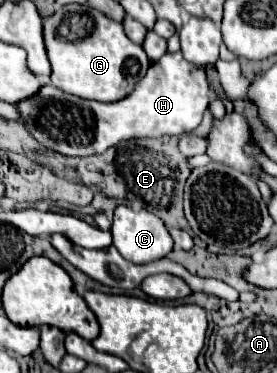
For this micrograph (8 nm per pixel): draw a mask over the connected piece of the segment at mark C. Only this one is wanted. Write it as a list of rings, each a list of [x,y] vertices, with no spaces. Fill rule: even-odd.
[[[119,205],[119,207],[115,209],[111,233],[113,233],[113,245],[117,247],[117,251],[119,251],[127,261],[133,261],[133,263],[137,263],[137,265],[149,263],[149,261],[155,261],[155,259],[161,259],[161,257],[165,257],[165,255],[173,249],[173,239],[171,239],[171,235],[169,235],[169,231],[165,229],[163,221],[161,221],[155,213],[151,213],[151,211],[147,211],[147,209],[133,211],[131,207]]]

